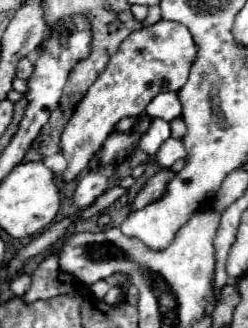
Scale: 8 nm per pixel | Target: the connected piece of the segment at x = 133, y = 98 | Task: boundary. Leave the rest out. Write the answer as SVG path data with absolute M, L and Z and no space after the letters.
M159 21L155 25L133 31L111 57L105 73L91 85L89 93L77 105L71 121L61 135L61 151L69 161L67 171L59 177L63 181L75 179L89 163L89 159L103 147L107 135L115 125L131 115L139 117L145 113L151 99L165 91L179 91L189 77L189 71L197 57L197 43L189 35L189 29L181 23Z

